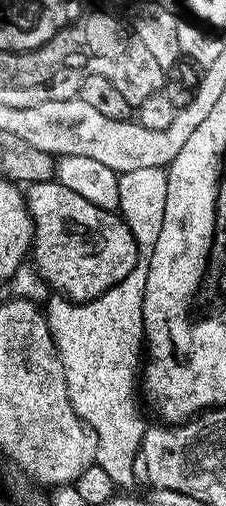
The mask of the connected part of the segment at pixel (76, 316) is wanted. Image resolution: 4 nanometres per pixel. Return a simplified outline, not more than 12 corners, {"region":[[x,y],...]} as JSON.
{"region":[[166,168],[119,175],[134,269],[94,300],[45,305],[94,458],[130,490],[148,266]]}

